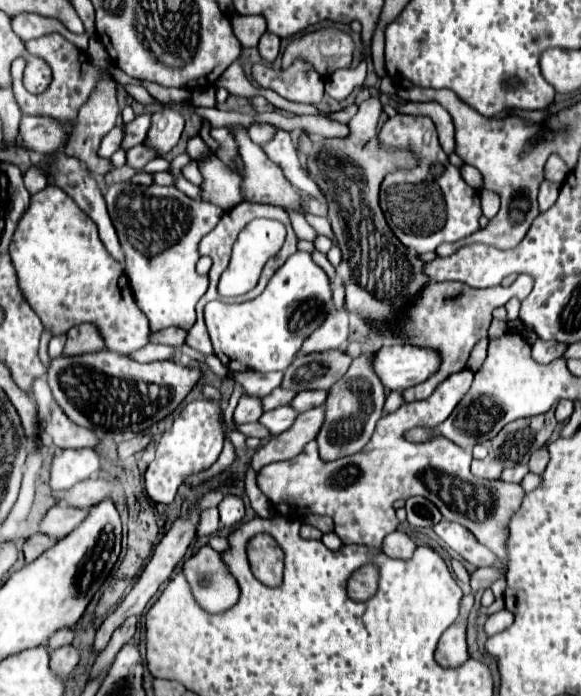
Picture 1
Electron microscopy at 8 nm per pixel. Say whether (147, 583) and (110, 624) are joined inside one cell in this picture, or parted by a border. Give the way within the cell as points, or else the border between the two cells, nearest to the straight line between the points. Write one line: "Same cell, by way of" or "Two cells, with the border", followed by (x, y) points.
Same cell, by way of (132, 599)

